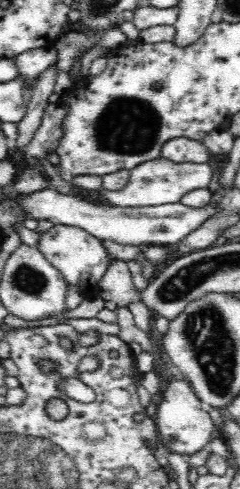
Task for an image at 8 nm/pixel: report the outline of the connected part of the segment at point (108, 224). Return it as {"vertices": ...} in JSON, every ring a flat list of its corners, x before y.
{"vertices":[[51,187,44,191,36,191,32,195,22,195,16,200,20,200,20,207,31,215,29,219,48,220,54,224,79,227,100,240,111,239,122,245,135,246,150,244,170,246,171,243,179,243,192,229,196,229,198,225,216,215,216,209,212,210,208,205,202,209,192,209,182,205,181,202,144,207,96,205,71,195,62,195]]}

